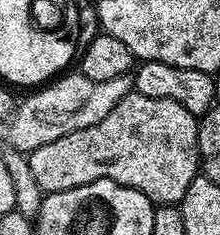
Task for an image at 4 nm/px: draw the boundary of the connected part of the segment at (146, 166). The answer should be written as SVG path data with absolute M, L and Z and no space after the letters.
M130 90L99 125L75 129L75 133L30 152L29 171L45 193L110 179L143 193L155 205L177 205L187 193L187 185L199 174L197 121L198 116L187 113L175 101L143 97Z

